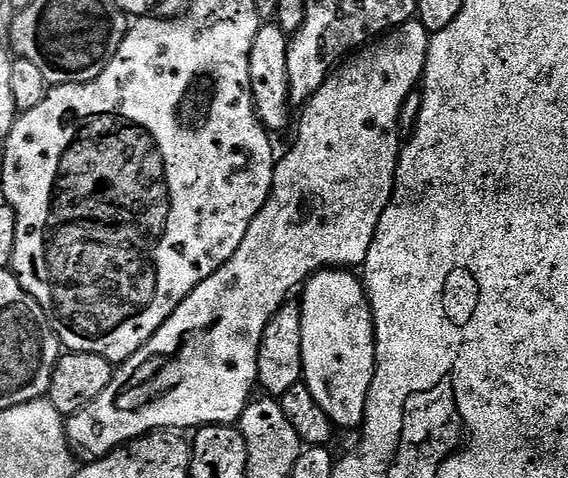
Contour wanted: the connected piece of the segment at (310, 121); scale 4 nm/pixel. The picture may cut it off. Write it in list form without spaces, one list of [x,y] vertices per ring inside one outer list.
[[[413,19],[406,26],[406,31],[392,31],[387,35],[381,36],[375,43],[361,48],[355,55],[349,56],[339,67],[332,70],[331,74],[318,87],[318,91],[303,106],[304,114],[300,117],[300,134],[296,137],[296,146],[276,161],[276,174],[272,180],[272,193],[266,199],[262,211],[250,223],[246,231],[246,239],[234,251],[234,255],[225,265],[214,275],[210,275],[198,287],[194,287],[192,294],[177,307],[158,327],[155,335],[147,341],[138,352],[123,362],[113,372],[110,383],[102,395],[94,403],[90,403],[77,413],[71,414],[67,418],[66,428],[68,431],[68,443],[72,447],[73,454],[77,458],[81,457],[81,462],[97,461],[119,449],[122,445],[127,445],[130,441],[135,441],[137,437],[143,437],[149,433],[157,431],[195,431],[206,425],[230,425],[235,426],[243,415],[244,408],[249,405],[250,398],[253,396],[252,385],[257,384],[258,375],[258,351],[260,350],[260,340],[270,323],[274,314],[283,307],[289,300],[288,292],[291,289],[299,290],[307,282],[308,278],[313,277],[322,269],[339,269],[341,267],[360,267],[363,266],[366,255],[370,251],[370,243],[376,234],[378,223],[384,214],[384,208],[390,203],[392,190],[396,187],[396,166],[400,160],[400,150],[402,148],[402,137],[400,141],[400,112],[404,109],[404,104],[408,101],[408,96],[412,92],[417,92],[421,84],[424,68],[428,63],[428,42],[430,34],[426,26],[419,20]]]

